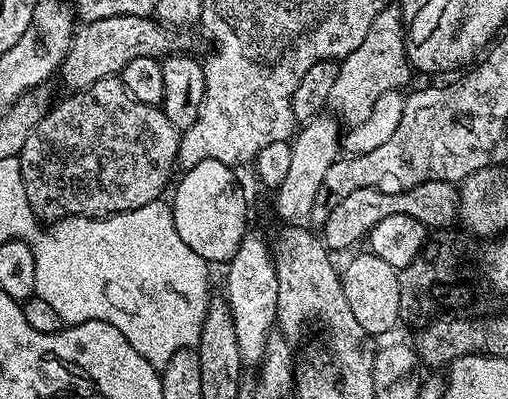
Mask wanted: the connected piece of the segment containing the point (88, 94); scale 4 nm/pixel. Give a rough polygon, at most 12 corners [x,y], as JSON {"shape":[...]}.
{"shape":[[118,75],[18,154],[43,222],[160,199],[180,129]]}

